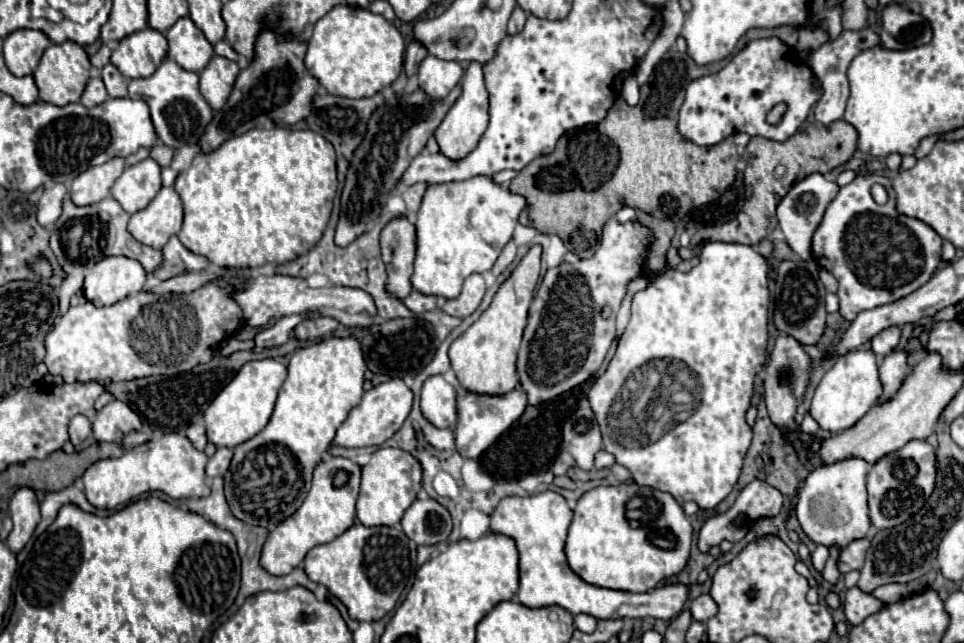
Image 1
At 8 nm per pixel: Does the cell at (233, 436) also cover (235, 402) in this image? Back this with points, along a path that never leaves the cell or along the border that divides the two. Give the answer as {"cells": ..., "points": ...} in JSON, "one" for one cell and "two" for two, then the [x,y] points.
{"cells":"one","points":[[237,421]]}

